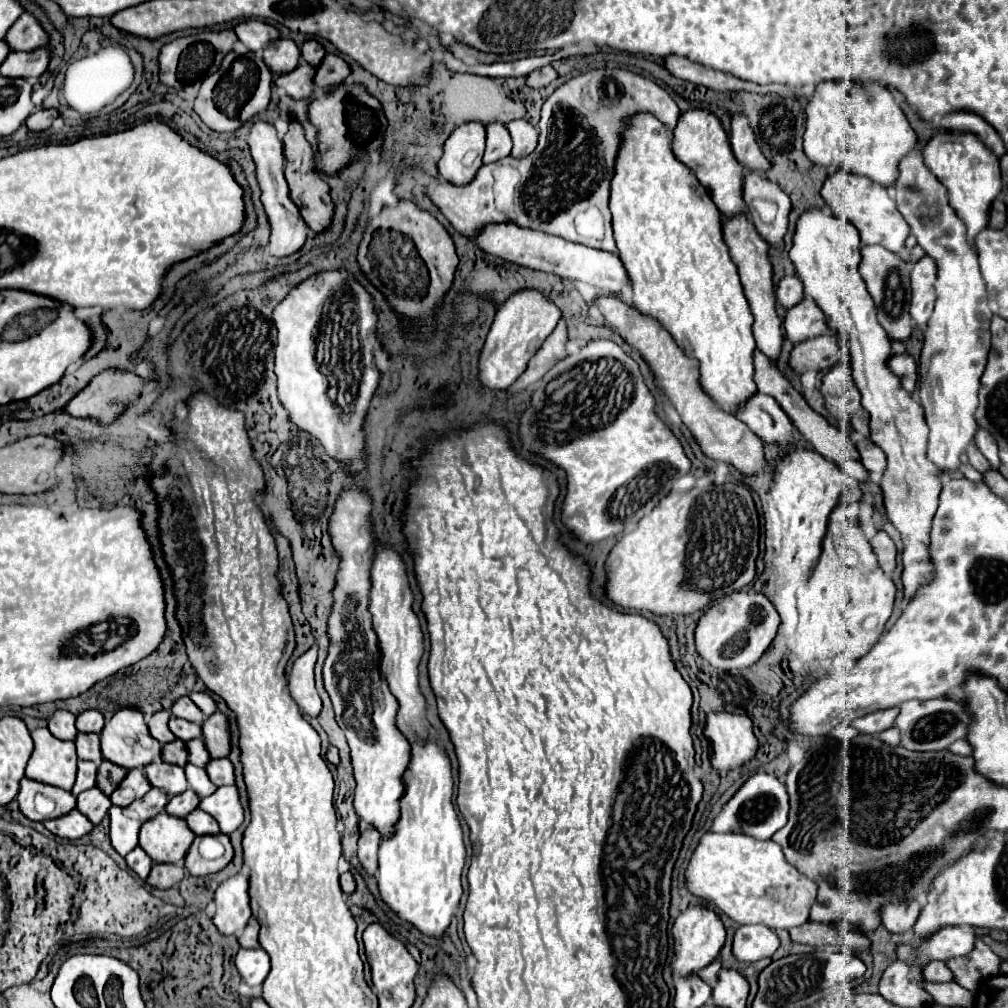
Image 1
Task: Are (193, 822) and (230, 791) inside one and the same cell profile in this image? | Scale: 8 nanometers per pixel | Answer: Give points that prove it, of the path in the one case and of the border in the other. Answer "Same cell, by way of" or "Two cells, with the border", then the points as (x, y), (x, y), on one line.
Two cells, with the border (199, 807), (205, 813), (210, 814), (210, 816), (213, 816), (218, 821), (220, 833)

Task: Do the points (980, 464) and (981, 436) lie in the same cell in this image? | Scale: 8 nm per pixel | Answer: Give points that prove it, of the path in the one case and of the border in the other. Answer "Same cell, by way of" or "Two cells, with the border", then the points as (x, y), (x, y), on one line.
Two cells, with the border (974, 439), (980, 452), (988, 460), (991, 469)

